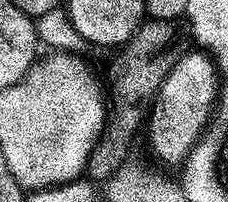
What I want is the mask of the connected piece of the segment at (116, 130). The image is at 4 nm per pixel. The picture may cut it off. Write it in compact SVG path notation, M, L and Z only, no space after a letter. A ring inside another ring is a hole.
M150 18L135 32L128 43L121 45L119 52L122 53L114 60L114 85L111 88L109 85L108 88L108 96L112 101L112 115L109 117L108 127L102 139L90 156L88 165L88 176L91 181L105 182L117 168L123 165L126 152L122 147L141 120L142 111L145 108L147 111L151 102L157 97L158 87L173 70L176 61L184 54L182 36L178 33L178 27L179 25L172 20Z

